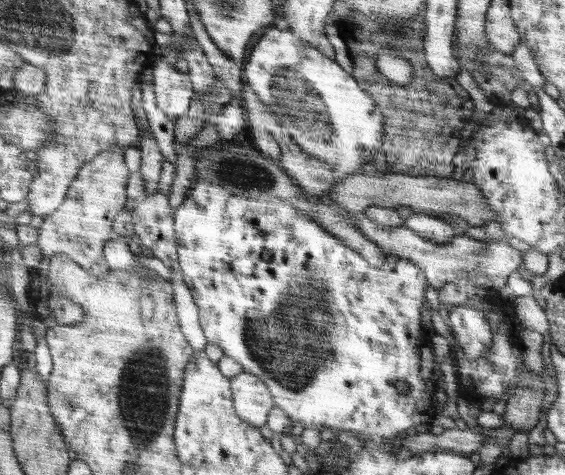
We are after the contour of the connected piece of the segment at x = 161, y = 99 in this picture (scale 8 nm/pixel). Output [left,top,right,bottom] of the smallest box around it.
[152,59,194,121]

